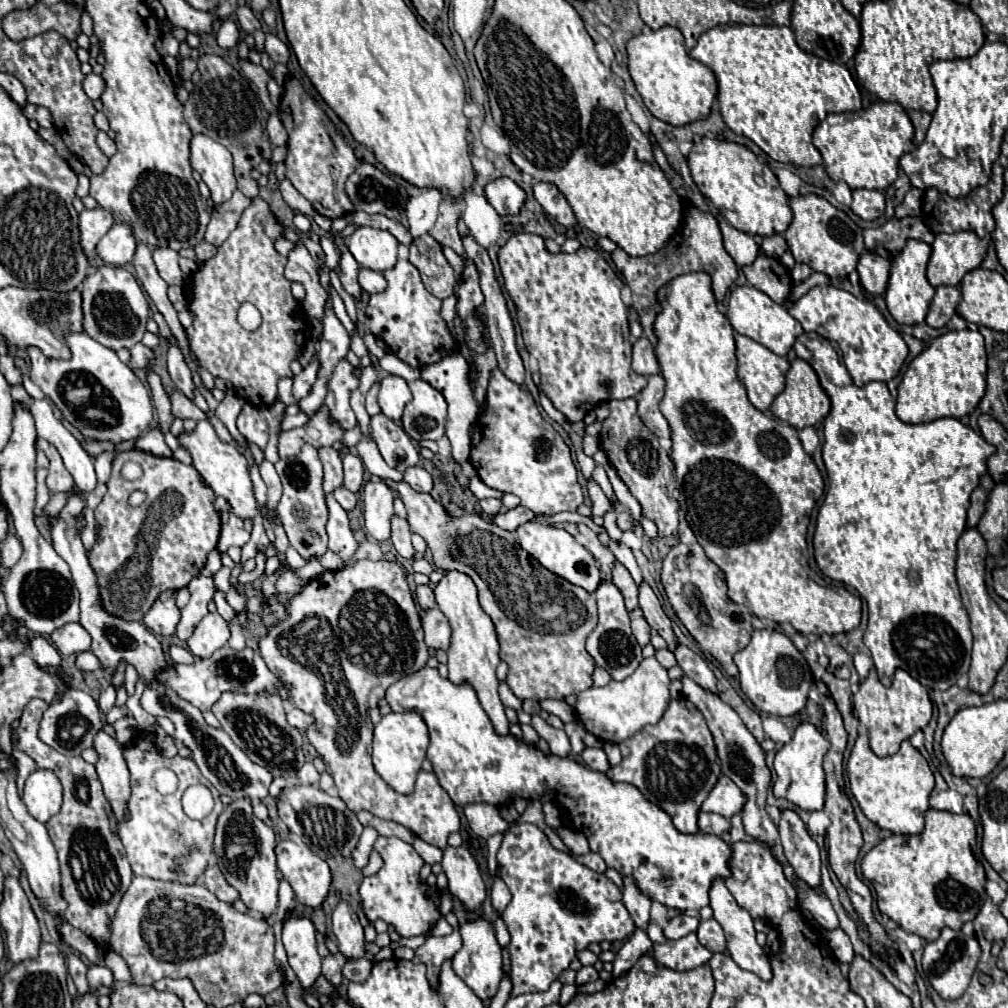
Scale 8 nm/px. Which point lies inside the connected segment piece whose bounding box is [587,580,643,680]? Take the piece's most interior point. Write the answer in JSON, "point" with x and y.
{"point":[611,644]}

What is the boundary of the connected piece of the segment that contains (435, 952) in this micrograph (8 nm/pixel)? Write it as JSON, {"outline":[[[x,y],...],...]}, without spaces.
{"outline":[[[457,930],[449,936],[429,936],[425,944],[421,944],[415,950],[415,964],[425,964],[427,966],[427,980],[433,990],[439,988],[439,974],[441,974],[441,964],[449,958],[455,956],[455,952],[461,948],[461,936]]]}

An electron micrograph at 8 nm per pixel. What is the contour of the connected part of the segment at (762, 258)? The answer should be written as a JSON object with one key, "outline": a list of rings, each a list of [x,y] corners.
{"outline":[[[763,252],[757,256],[753,264],[743,266],[743,272],[751,286],[765,292],[777,304],[783,304],[783,300],[789,296],[793,288],[791,272],[779,260],[769,258]]]}

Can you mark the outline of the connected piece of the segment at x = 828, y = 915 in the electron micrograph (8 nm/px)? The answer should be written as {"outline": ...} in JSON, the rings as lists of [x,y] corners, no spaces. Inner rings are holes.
{"outline":[[[799,880],[799,886],[801,886],[801,892],[799,892],[801,904],[813,914],[813,918],[815,918],[825,930],[835,930],[835,928],[839,926],[839,920],[837,920],[835,910],[831,908],[831,902],[827,900],[825,892],[821,892],[821,890],[811,890],[811,888],[805,886],[805,882],[801,882],[801,880]]]}

